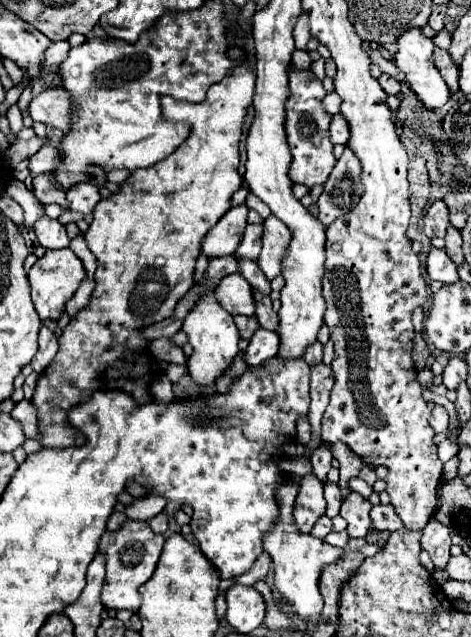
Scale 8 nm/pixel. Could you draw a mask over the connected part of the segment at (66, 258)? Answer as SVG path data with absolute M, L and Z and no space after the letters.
M47 249L45 255L41 259L37 259L37 263L31 267L29 271L29 281L31 281L31 297L33 297L33 305L39 313L39 317L45 319L53 319L57 321L61 311L65 309L65 303L73 297L73 293L77 291L79 283L85 279L85 267L81 263L81 259L69 249Z

